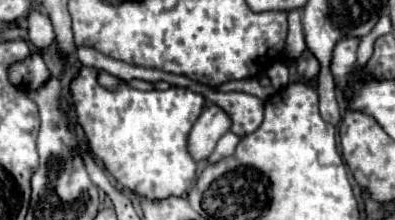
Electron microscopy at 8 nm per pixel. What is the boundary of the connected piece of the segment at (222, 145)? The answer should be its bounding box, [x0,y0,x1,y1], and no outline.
[207,131,239,165]

